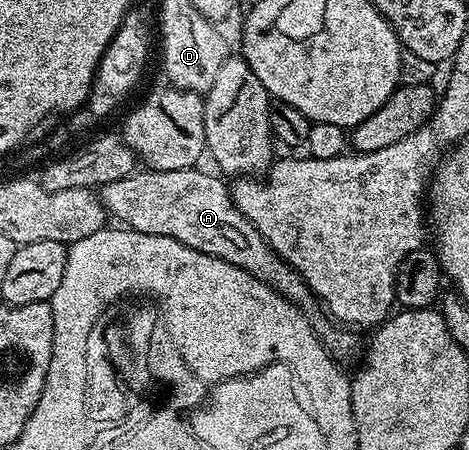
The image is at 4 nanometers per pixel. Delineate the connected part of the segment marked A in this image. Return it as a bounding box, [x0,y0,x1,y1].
[98,167,357,358]

